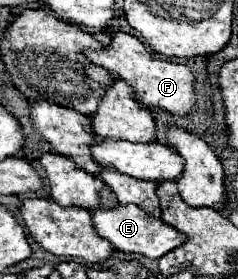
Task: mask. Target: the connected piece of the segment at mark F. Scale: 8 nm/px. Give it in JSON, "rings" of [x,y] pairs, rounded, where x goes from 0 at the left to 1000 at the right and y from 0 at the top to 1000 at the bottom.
{"rings":[[[479,115],[462,129],[462,158],[412,186],[361,179],[361,201],[387,208],[387,222],[403,222],[412,237],[496,265],[529,301],[546,301],[571,330],[571,351],[613,380],[613,387],[664,387],[689,394],[706,409],[731,416],[790,416],[807,409],[807,387],[824,373],[824,280],[807,244],[790,244],[782,229],[739,229],[739,222],[706,222],[681,215],[664,201],[647,201],[647,186],[630,186],[630,172],[563,136],[555,122],[529,115]]]}

